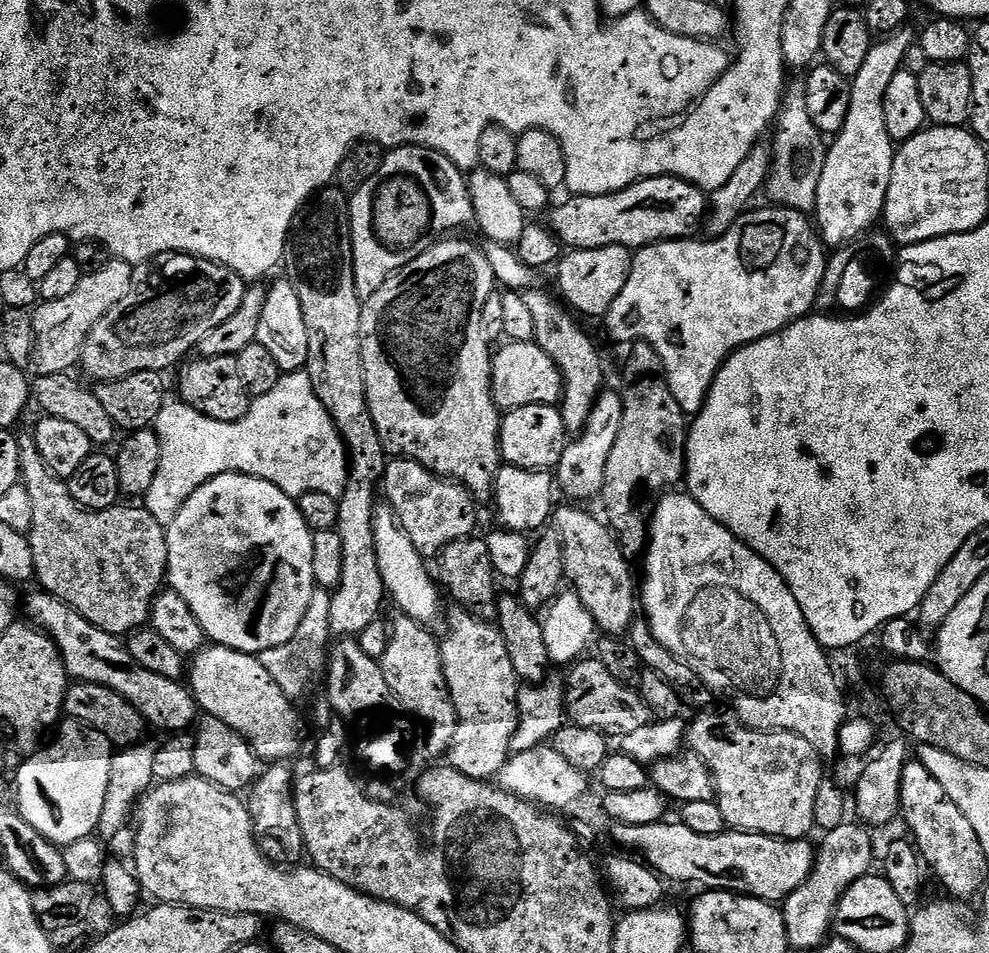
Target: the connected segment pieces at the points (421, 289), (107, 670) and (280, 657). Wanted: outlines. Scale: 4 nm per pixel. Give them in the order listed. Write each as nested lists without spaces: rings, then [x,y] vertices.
[[[456,238],[437,240],[421,256],[414,258],[406,267],[398,269],[393,276],[388,277],[388,281],[377,292],[367,297],[360,327],[362,337],[360,349],[364,362],[368,404],[371,406],[372,417],[384,443],[384,451],[392,458],[416,460],[436,475],[451,478],[464,485],[477,497],[483,498],[487,492],[489,495],[493,491],[496,476],[502,467],[502,412],[496,403],[492,386],[494,348],[488,345],[488,328],[484,325],[484,311],[488,308],[488,299],[491,298],[492,291],[498,288],[498,281],[488,261],[487,251],[483,247],[479,248],[472,240],[452,239]]]
[[[36,590],[28,600],[28,616],[27,619],[35,627],[41,632],[47,632],[54,641],[73,681],[97,684],[114,690],[122,698],[129,700],[151,727],[153,724],[154,727],[161,728],[164,734],[180,734],[197,723],[196,697],[181,681],[162,678],[162,674],[153,674],[151,670],[146,670],[146,666],[138,666],[121,637],[106,634],[106,630],[98,630],[98,626],[82,618],[82,614],[78,614],[57,596]]]
[[[318,588],[311,596],[310,606],[307,607],[306,615],[298,624],[298,629],[290,642],[282,643],[278,647],[271,647],[259,653],[260,665],[266,670],[274,682],[278,683],[279,689],[289,699],[297,699],[302,695],[306,686],[320,673],[323,673],[330,656],[332,635],[330,632],[330,602],[332,601],[329,589]]]

